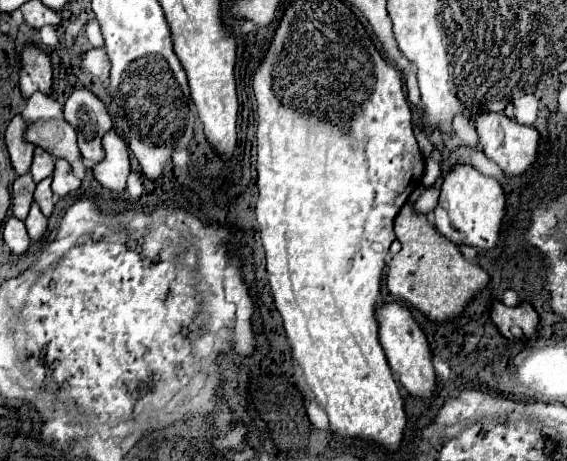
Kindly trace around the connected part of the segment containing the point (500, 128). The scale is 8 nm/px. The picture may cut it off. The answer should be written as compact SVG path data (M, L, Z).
M480 113L474 117L476 131L480 137L482 151L486 157L490 157L506 175L518 177L526 175L538 161L538 145L540 145L540 133L534 127L518 125L516 121L508 119L504 113Z

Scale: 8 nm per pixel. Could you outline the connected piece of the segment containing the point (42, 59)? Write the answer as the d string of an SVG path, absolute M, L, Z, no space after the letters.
M26 43L20 53L20 91L24 97L30 97L34 91L50 93L52 85L52 63L50 57L36 45Z

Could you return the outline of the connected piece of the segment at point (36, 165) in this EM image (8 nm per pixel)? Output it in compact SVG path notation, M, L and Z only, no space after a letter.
M36 147L34 161L32 161L32 167L30 167L30 173L34 177L34 183L40 183L42 179L50 177L54 173L54 163L56 163L56 159L46 149Z

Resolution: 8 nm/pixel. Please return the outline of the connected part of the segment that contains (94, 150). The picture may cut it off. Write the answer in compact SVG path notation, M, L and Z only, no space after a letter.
M76 89L64 105L64 119L78 133L82 157L90 163L100 163L104 159L102 137L112 129L106 105L88 89Z

